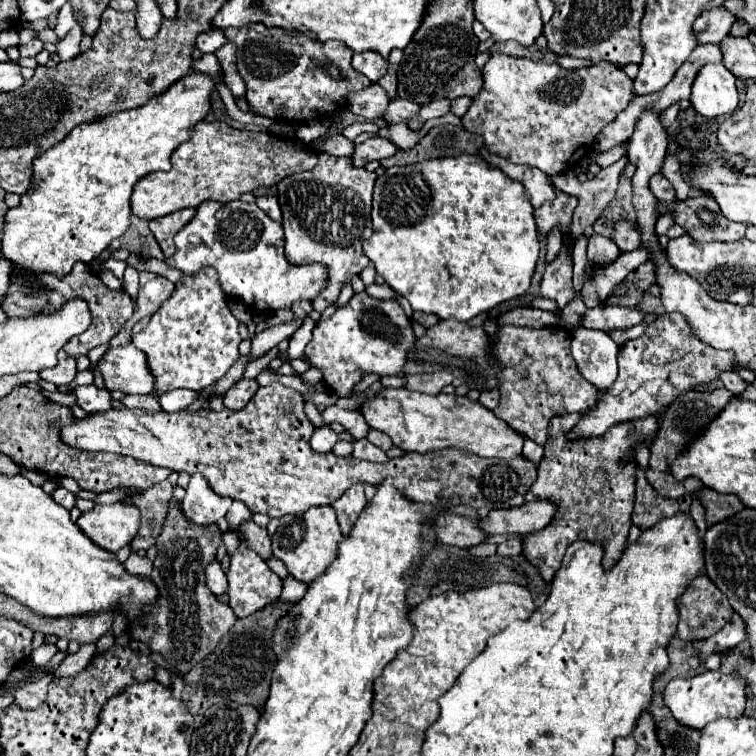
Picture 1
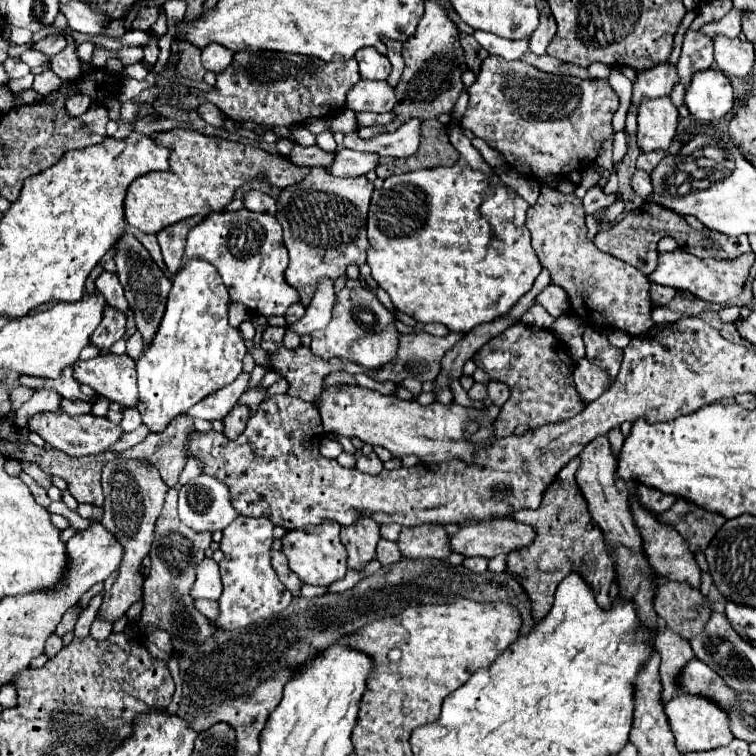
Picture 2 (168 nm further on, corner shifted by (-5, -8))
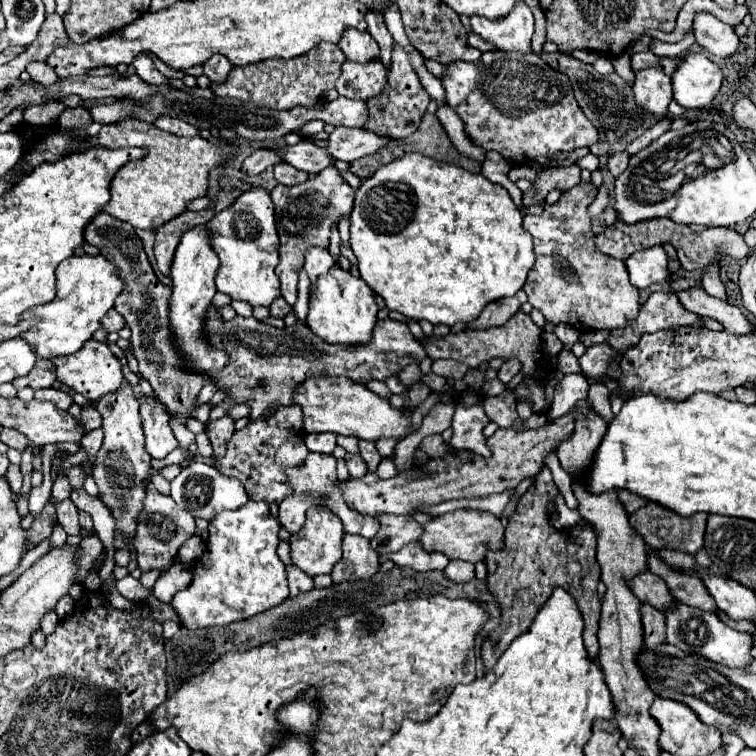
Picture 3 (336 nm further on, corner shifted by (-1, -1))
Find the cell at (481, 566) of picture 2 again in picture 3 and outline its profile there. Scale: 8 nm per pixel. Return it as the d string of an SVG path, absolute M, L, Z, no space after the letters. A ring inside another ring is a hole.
M451 560L445 568L445 574L449 574L449 578L455 582L467 582L475 578L475 566L465 560Z

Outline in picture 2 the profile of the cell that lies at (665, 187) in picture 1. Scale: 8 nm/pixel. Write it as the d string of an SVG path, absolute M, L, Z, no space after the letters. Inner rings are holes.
M637 169L637 171L633 173L633 177L631 177L631 187L633 187L633 191L635 191L639 197L647 199L647 197L651 195L651 191L653 191L651 181L649 181L649 173Z

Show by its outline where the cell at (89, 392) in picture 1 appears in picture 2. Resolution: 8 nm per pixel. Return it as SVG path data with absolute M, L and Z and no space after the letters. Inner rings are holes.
M61 399L59 407L61 407L67 415L81 415L81 413L89 413L89 411L91 411L91 403L81 401L81 399Z

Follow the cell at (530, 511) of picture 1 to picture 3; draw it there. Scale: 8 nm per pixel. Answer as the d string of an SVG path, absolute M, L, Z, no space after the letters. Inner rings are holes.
M455 510L451 514L437 516L435 520L427 522L425 532L421 536L421 544L429 552L443 552L447 558L459 558L467 560L471 564L481 562L489 550L501 550L505 544L505 526L501 524L501 518L493 516L485 510Z

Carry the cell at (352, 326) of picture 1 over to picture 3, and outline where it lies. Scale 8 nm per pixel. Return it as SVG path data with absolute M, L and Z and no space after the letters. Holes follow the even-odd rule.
M333 266L325 276L319 276L317 280L315 292L311 294L309 302L307 326L311 328L313 334L317 334L321 340L329 344L363 346L373 336L373 328L377 324L377 312L379 306L375 304L369 286L361 278L355 278L349 272L341 270L339 266Z

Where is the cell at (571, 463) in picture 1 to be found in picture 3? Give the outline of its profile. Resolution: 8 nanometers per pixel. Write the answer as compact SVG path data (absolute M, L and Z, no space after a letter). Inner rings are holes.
M545 466L529 490L519 498L515 512L509 516L505 530L505 552L489 552L485 558L489 570L489 590L497 596L497 602L503 608L503 624L489 634L489 642L485 642L481 650L485 670L489 670L505 648L531 626L533 618L547 602L555 586L563 586L573 598L577 598L585 620L585 648L597 658L597 630L601 612L597 584L601 578L601 568L595 560L595 532L589 524L557 530L553 526L553 516L549 514L549 504L555 500L555 496L559 496L559 490L551 478L551 470Z

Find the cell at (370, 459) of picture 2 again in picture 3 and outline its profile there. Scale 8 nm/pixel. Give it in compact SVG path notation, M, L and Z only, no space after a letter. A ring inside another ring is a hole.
M347 454L345 460L351 476L363 476L367 472L367 462L361 458L361 454Z

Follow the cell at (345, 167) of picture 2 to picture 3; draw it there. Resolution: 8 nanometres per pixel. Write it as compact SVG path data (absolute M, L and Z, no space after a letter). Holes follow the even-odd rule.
M301 140L295 146L283 146L281 148L283 160L293 164L295 168L307 172L307 174L319 174L327 166L335 166L335 158L329 154L327 148L319 148L309 140Z

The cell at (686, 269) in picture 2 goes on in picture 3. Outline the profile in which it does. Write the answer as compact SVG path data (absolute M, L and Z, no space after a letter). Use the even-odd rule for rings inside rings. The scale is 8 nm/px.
M663 246L635 252L625 260L625 264L629 268L631 284L637 288L647 288L655 282L667 282L673 276L669 268L669 256Z

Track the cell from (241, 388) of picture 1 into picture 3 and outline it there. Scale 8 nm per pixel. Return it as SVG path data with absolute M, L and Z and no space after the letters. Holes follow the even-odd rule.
M223 416L219 420L213 420L207 424L207 434L213 444L213 454L223 456L225 454L225 444L233 436L235 430L235 420L231 416Z

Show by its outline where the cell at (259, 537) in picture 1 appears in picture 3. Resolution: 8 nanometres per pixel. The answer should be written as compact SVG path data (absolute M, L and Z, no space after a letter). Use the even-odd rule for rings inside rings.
M287 564L285 566L285 572L287 572L291 596L297 596L301 592L309 592L313 588L313 578L311 576L305 576L305 572L301 572L295 564Z

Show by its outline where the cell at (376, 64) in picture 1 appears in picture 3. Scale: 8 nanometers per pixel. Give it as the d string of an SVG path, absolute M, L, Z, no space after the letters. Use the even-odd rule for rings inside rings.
M351 28L349 32L345 32L345 36L337 46L341 46L347 60L361 64L379 60L379 44L367 32L357 32L355 28Z

